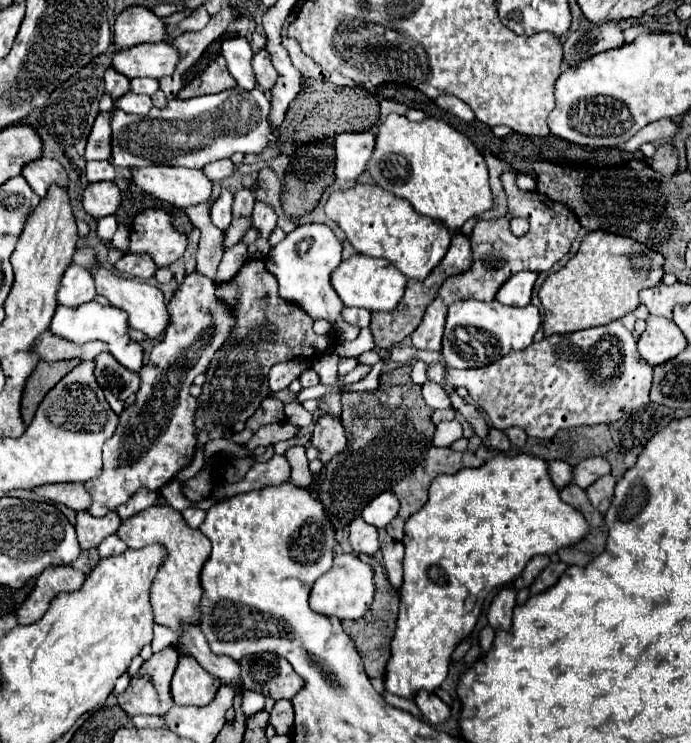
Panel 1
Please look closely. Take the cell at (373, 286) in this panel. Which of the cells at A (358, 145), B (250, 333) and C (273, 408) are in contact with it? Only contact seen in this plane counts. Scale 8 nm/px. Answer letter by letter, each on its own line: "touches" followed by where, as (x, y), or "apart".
A: apart
B: apart
C: apart

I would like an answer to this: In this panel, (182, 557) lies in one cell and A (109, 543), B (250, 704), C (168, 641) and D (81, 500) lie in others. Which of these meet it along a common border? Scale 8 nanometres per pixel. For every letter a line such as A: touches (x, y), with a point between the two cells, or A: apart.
A: touches (121, 539)
B: apart
C: touches (168, 627)
D: apart

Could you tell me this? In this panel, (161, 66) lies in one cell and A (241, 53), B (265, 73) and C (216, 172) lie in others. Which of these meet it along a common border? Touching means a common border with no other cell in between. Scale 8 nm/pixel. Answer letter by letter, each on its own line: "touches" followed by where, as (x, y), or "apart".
A: apart
B: apart
C: apart

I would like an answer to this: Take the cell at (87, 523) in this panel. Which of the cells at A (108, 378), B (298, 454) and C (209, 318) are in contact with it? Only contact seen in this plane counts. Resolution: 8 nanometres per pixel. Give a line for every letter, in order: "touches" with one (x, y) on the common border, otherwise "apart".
A: apart
B: apart
C: touches (100, 516)

